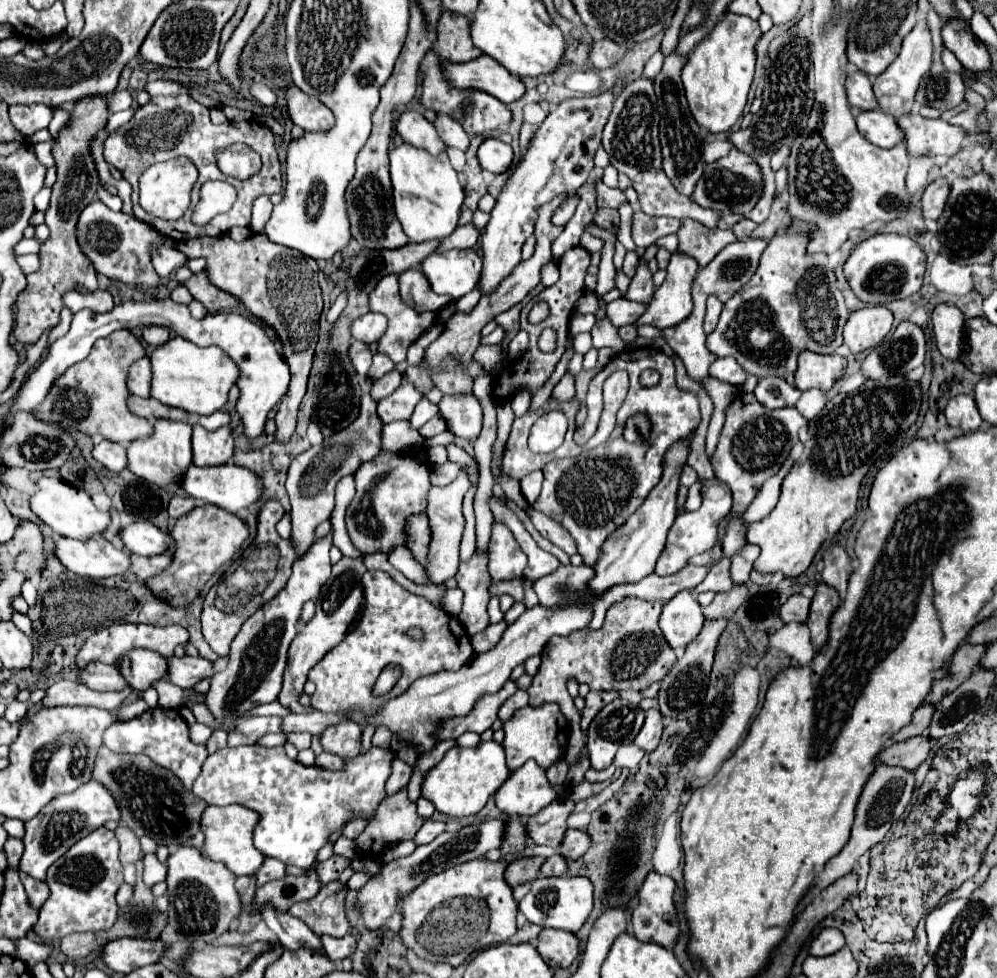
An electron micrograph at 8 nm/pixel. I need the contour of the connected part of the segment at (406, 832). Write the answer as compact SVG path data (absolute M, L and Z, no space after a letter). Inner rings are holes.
M404 788L380 802L374 818L356 838L356 844L366 854L380 854L388 844L412 840L422 824L424 820L416 814L416 804L408 800Z

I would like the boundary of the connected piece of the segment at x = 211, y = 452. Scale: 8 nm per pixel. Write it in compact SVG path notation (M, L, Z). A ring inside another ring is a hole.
M194 426L192 430L192 454L196 466L220 466L226 464L234 454L230 428L220 428L214 432Z

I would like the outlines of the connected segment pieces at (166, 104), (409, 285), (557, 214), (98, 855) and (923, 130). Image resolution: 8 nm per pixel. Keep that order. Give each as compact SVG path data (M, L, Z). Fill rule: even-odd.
M180 94L180 96L174 96L174 98L172 96L160 96L152 102L148 102L146 106L138 108L138 112L132 116L132 120L126 126L122 126L120 130L116 130L114 134L110 134L106 138L104 158L106 158L106 162L110 162L112 166L116 166L122 172L124 180L128 180L132 184L132 188L134 188L134 192L132 192L134 216L142 222L154 224L162 234L166 234L168 238L174 238L178 242L188 240L188 238L196 238L196 236L218 236L218 232L226 234L232 226L250 226L252 200L262 196L262 194L282 192L282 172L280 172L280 160L278 160L278 154L276 154L276 146L274 146L274 134L256 120L248 120L248 122L242 122L242 124L224 122L224 124L216 126L216 124L210 122L208 110L186 94ZM236 142L242 142L242 144L250 146L252 150L256 150L262 156L262 170L256 176L250 176L248 180L230 178L230 176L222 174L217 167L216 152L228 148L230 144L236 144ZM180 156L190 158L199 172L198 180L191 192L191 203L189 210L186 210L186 214L180 220L168 222L168 220L162 220L162 218L152 218L152 214L148 214L146 210L138 210L138 178L140 178L140 174L152 164L172 160L172 158L180 158ZM210 180L224 180L228 184L232 184L238 192L238 200L234 202L234 206L226 214L218 214L218 216L212 218L212 222L208 224L208 228L212 228L212 230L204 230L204 228L198 228L190 222L190 214L192 214L196 202L200 199L201 187ZM170 232L180 232L180 234L186 234L186 236L178 236L178 234L170 234Z
M416 268L402 272L398 276L398 282L400 282L400 296L402 296L402 300L408 306L414 306L418 310L422 308L422 312L438 312L446 304L452 302L450 296L434 294L430 290L430 284L424 278L424 274L420 270L416 270Z
M574 192L574 194L566 196L566 198L564 198L564 202L554 210L552 224L556 224L556 226L564 226L564 224L572 218L572 214L575 213L578 202L580 202L580 194L578 194L578 192Z
M98 828L78 840L62 858L58 858L46 876L50 896L40 908L40 918L34 926L36 934L46 942L58 942L70 932L106 930L116 920L116 890L122 884L122 864L118 860L118 840L108 828Z
M914 114L900 116L898 126L904 130L908 154L912 156L952 158L962 150L964 140L968 138L968 132L960 126L952 126L944 120L928 120Z

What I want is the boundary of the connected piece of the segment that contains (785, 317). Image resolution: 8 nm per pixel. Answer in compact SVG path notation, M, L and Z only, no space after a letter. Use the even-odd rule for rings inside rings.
M792 222L792 228L768 242L756 274L742 290L724 304L720 322L706 338L706 346L716 356L732 356L738 364L758 378L794 374L796 358L802 350L832 354L842 346L842 330L848 320L848 308L842 292L836 288L836 276L828 266L826 254L808 256L804 222Z

